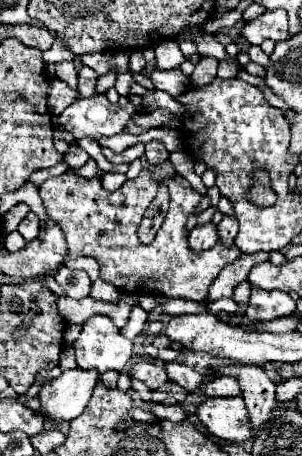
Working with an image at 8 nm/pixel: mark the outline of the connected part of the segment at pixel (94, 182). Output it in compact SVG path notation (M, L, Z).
M144 169L134 181L126 181L118 191L110 193L102 187L100 179L84 179L72 171L62 173L60 177L52 177L42 183L40 197L44 209L52 221L56 221L64 233L68 253L64 261L76 257L94 257L100 265L100 279L112 283L120 293L128 295L166 295L170 299L188 299L188 301L204 301L208 295L210 283L218 277L224 265L238 259L240 249L230 247L222 249L216 245L214 249L196 255L186 245L186 221L188 215L200 203L200 195L190 187L190 183L176 175L162 179L162 185L170 189L170 209L168 215L156 233L156 239L150 245L142 245L136 237L136 229L142 221L142 215L148 203L156 197L158 181L154 173Z

